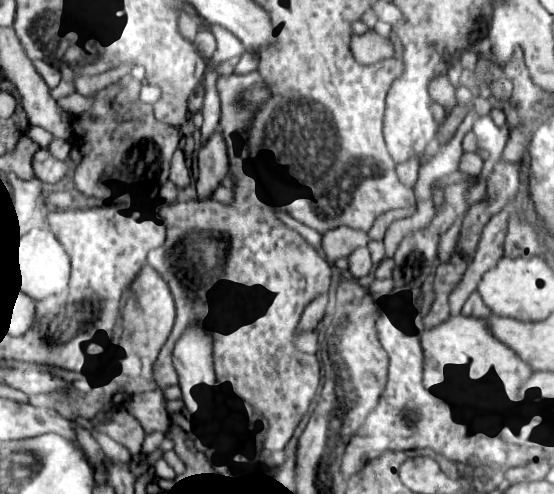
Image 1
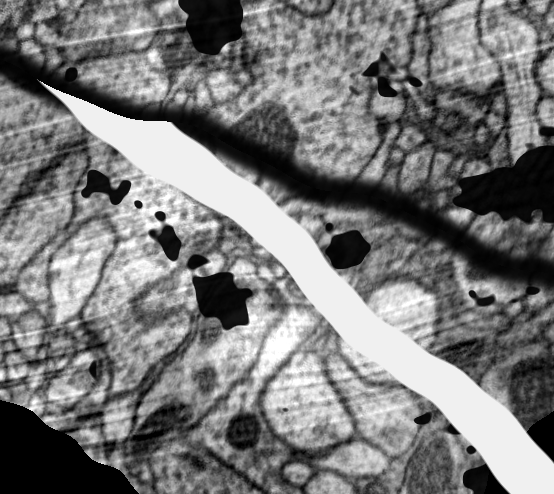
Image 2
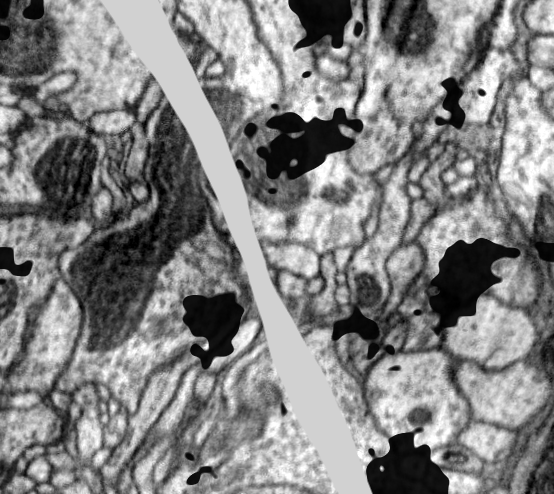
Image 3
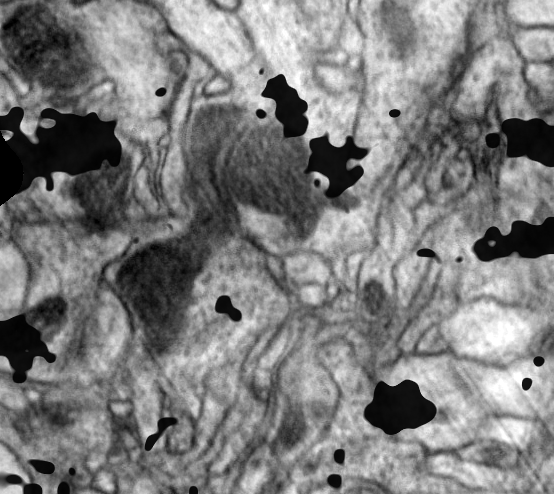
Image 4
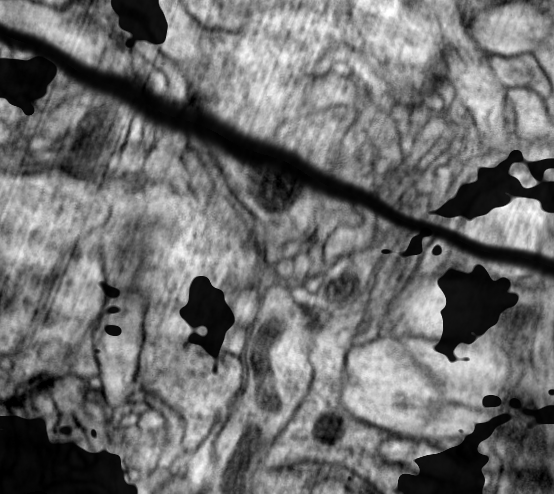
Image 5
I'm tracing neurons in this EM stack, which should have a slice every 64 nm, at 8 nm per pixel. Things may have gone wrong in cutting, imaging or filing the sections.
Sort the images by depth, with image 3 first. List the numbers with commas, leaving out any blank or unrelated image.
3, 4, 1, 5, 2

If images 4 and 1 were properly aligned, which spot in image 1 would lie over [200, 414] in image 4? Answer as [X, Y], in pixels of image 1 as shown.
[253, 393]

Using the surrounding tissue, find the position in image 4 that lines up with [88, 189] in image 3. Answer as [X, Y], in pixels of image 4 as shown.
[125, 201]

